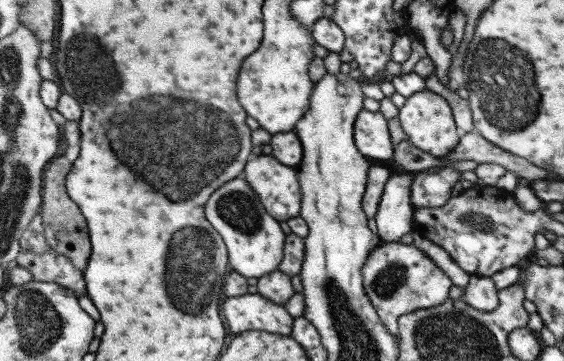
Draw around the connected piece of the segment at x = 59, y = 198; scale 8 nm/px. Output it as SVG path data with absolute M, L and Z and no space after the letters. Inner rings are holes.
M64 156L54 157L52 164L43 172L42 183L42 205L39 212L42 216L42 225L44 225L44 236L46 242L51 248L53 248L60 255L68 257L72 261L72 265L76 269L82 271L88 264L88 258L90 258L90 240L88 240L88 228L86 228L86 220L84 216L80 214L78 206L68 198L66 194L66 188L64 188L64 182L66 182L66 176L70 172L70 162L64 158Z

